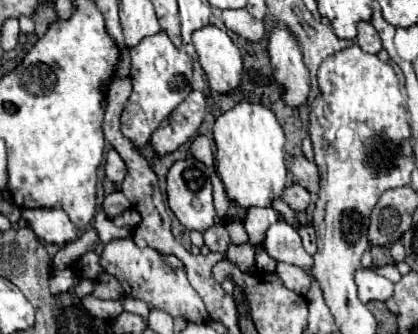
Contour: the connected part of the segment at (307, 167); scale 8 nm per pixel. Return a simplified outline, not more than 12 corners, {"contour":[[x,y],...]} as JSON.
{"contour":[[294,157],[288,169],[292,181],[318,195],[318,167],[314,161]]}

